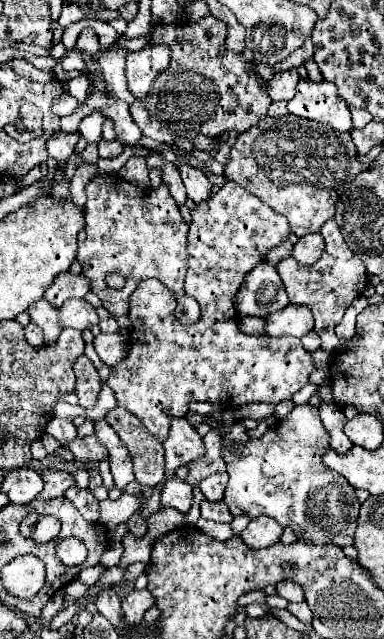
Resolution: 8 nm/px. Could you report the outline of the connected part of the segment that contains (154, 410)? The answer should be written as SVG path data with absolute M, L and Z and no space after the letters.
M227 180L225 186L207 202L201 202L191 210L189 224L189 266L183 290L193 296L201 306L201 320L195 326L181 326L175 316L175 298L161 282L141 282L131 294L129 318L133 324L131 350L119 366L113 366L113 374L107 378L107 386L115 392L117 404L135 414L143 426L161 442L167 440L171 420L181 418L189 410L189 402L209 402L223 410L241 408L251 402L279 404L285 398L293 398L315 370L311 354L303 348L301 340L273 340L247 336L237 326L237 310L233 298L243 284L245 274L259 264L275 246L289 236L287 220L263 204L257 196L251 196L239 184Z

